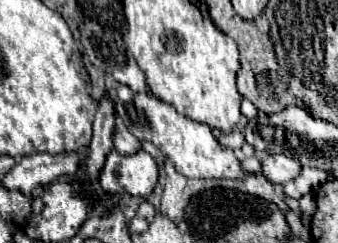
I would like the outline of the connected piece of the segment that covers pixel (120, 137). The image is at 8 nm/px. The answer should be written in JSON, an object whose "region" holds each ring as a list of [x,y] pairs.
{"region":[[[116,117],[116,127],[114,127],[114,149],[120,155],[134,155],[142,149],[140,141],[126,129],[122,119],[118,119],[118,117]]]}

